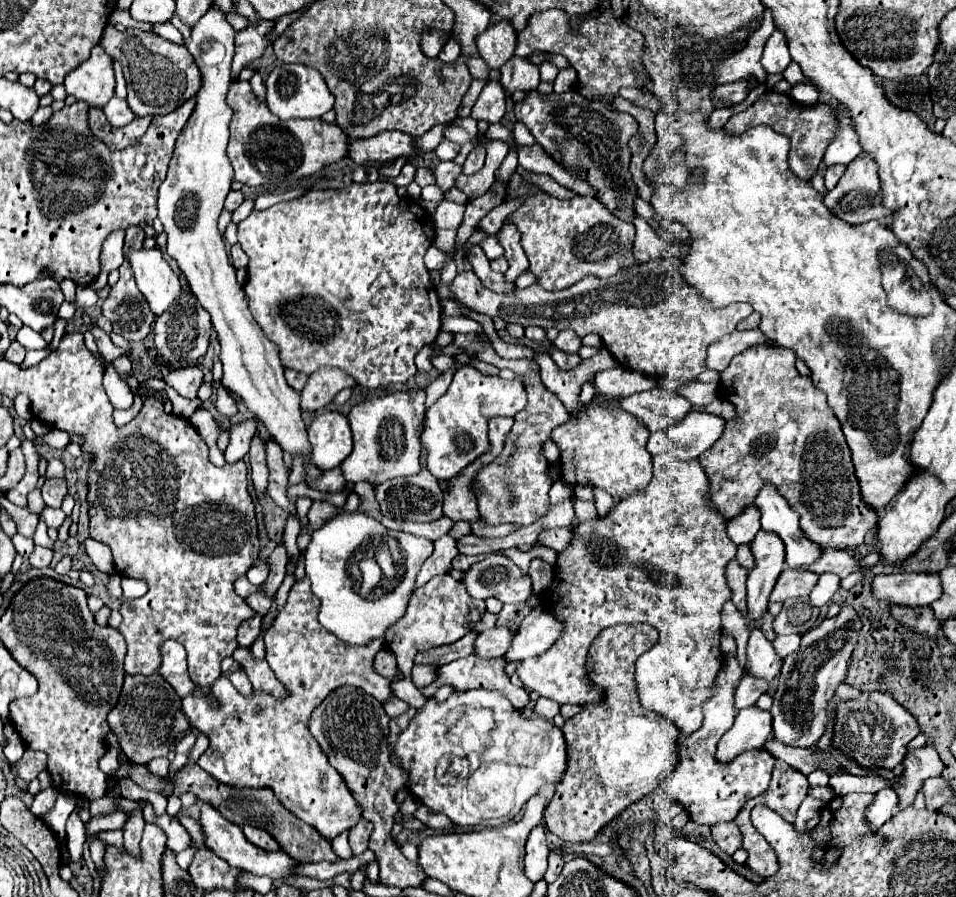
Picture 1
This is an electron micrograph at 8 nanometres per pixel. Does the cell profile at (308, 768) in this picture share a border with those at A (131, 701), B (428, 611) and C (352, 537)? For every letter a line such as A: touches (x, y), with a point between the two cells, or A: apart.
A: touches (184, 713)
B: touches (391, 689)
C: touches (329, 630)

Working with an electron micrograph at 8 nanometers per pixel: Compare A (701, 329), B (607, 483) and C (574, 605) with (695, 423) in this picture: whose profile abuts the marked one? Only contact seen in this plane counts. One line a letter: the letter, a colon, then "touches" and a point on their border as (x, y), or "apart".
A: apart
B: apart
C: touches (681, 458)

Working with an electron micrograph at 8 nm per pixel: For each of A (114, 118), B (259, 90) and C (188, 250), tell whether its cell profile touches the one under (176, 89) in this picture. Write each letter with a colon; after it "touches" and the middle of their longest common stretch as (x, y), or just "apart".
A: touches (130, 108)
B: apart
C: touches (196, 66)

